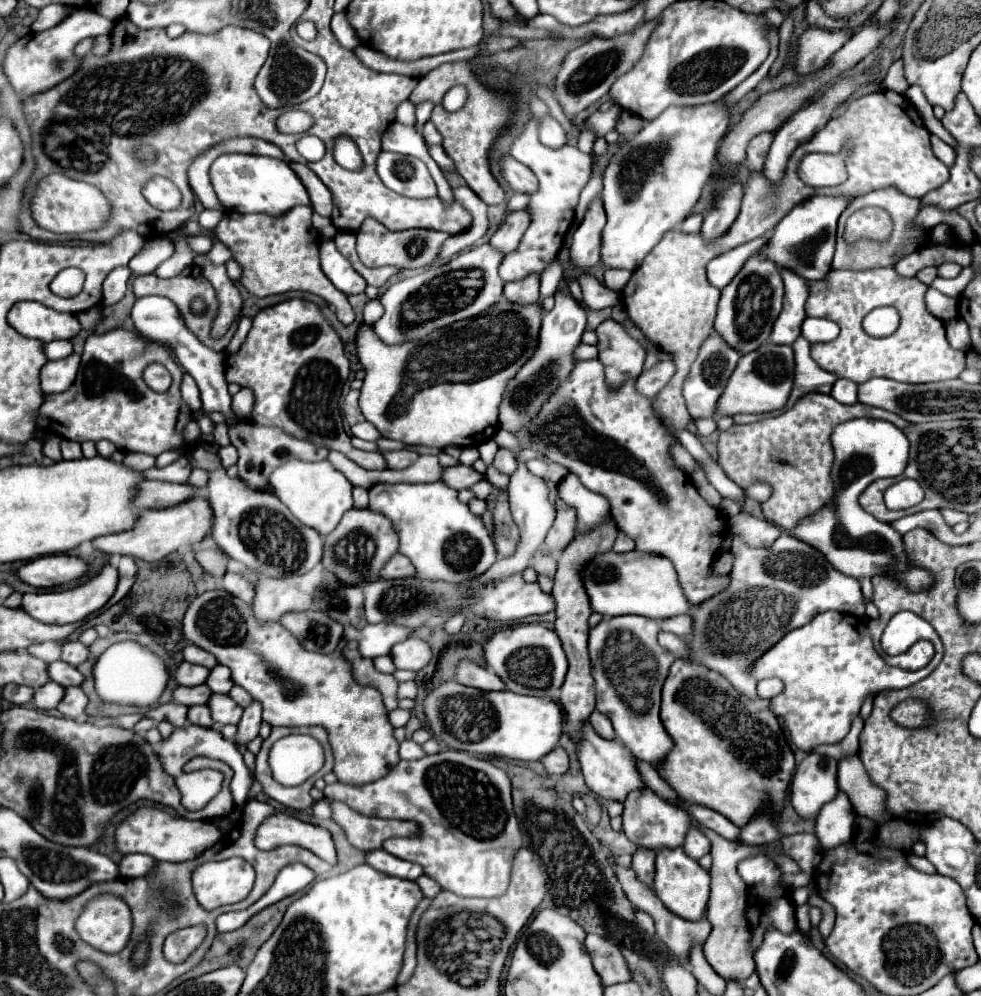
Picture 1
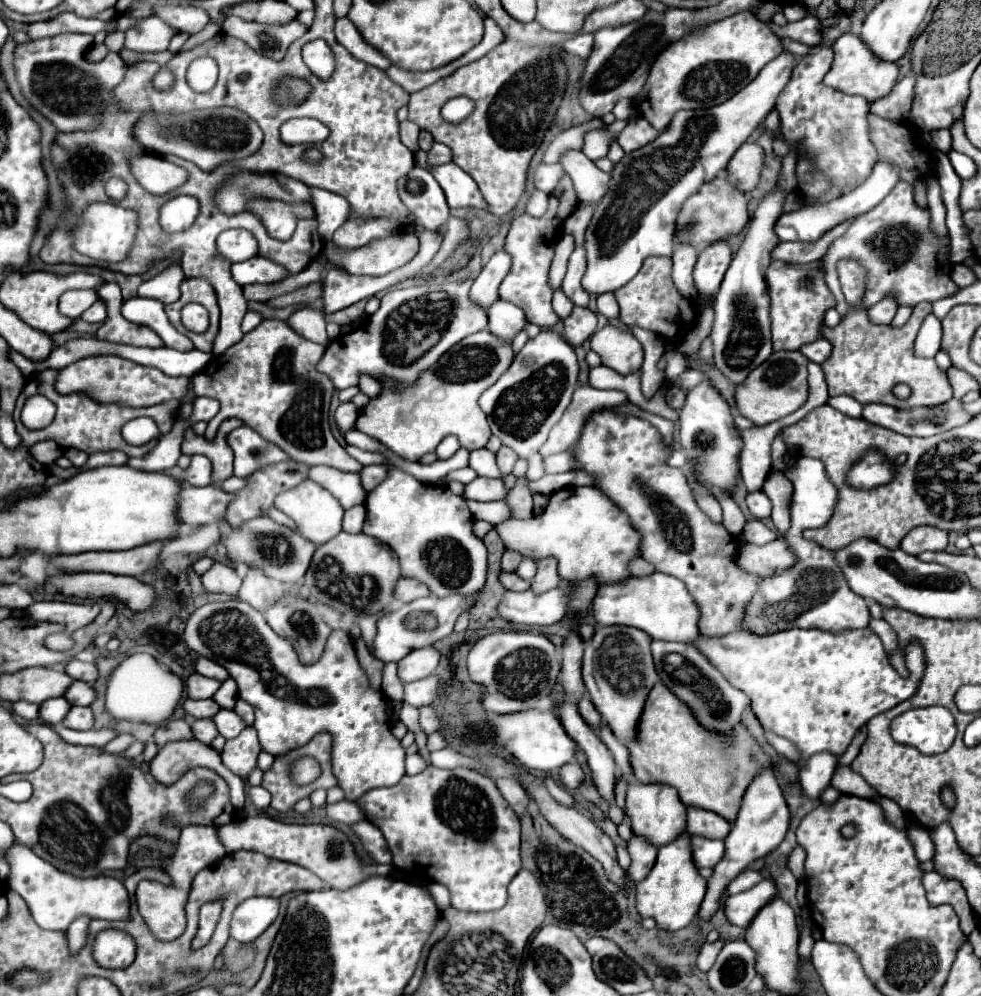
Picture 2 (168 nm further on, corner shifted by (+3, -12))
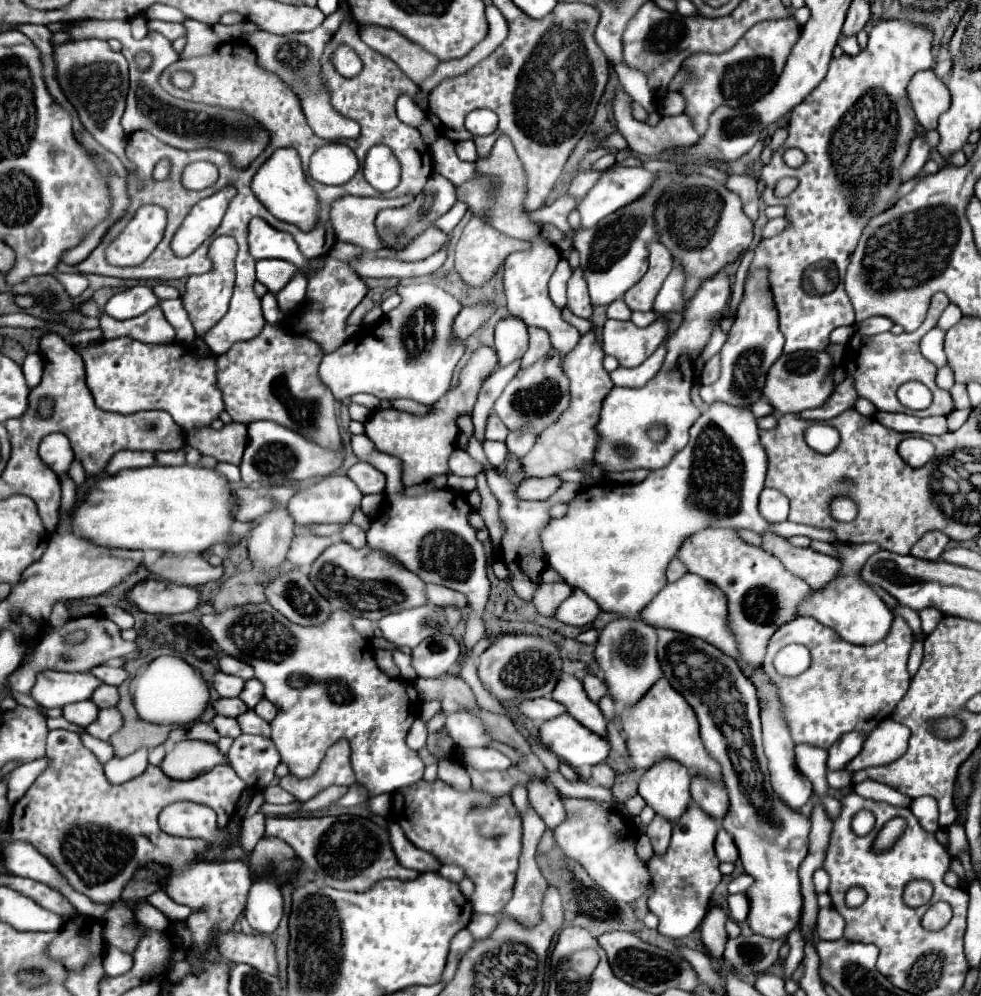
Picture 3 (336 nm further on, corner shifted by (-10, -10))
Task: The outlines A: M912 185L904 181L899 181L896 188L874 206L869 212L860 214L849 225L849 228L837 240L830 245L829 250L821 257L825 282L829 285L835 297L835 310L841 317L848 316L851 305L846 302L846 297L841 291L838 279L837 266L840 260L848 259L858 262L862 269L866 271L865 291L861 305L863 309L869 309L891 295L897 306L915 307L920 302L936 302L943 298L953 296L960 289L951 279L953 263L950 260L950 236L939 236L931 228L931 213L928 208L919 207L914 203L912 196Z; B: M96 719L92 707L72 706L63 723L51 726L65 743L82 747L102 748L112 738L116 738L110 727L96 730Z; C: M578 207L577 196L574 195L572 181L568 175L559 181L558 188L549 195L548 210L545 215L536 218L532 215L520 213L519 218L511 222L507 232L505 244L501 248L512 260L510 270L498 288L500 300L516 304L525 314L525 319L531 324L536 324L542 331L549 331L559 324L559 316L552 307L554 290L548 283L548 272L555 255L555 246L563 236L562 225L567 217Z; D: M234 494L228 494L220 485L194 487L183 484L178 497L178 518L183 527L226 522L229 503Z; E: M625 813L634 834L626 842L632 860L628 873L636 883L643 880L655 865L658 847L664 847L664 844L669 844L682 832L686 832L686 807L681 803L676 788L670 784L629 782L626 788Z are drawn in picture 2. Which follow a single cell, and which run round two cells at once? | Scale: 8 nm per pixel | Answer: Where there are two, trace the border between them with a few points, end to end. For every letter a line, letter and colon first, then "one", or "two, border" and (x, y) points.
A: one
B: two, border (61, 723), (78, 730), (94, 728)
C: one
D: one
E: two, border (634, 835), (642, 835), (657, 847)

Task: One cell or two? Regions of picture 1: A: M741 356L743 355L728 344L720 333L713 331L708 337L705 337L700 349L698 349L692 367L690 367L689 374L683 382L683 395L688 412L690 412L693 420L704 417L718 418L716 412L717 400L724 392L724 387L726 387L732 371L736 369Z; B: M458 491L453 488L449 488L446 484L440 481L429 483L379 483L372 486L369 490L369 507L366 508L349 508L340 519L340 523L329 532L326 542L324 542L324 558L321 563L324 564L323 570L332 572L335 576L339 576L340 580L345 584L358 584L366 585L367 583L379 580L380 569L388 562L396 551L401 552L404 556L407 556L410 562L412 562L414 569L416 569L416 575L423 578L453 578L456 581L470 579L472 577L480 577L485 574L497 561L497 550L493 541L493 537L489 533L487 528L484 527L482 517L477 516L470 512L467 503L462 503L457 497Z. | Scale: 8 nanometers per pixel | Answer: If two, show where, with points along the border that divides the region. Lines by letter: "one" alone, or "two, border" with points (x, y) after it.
A: one
B: two, border (368, 507), (382, 512), (391, 521), (398, 537), (398, 550)

